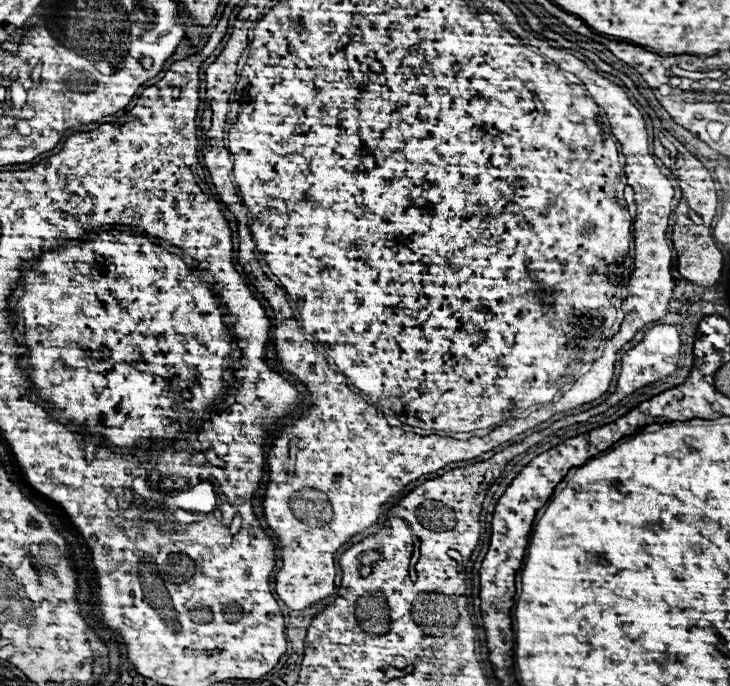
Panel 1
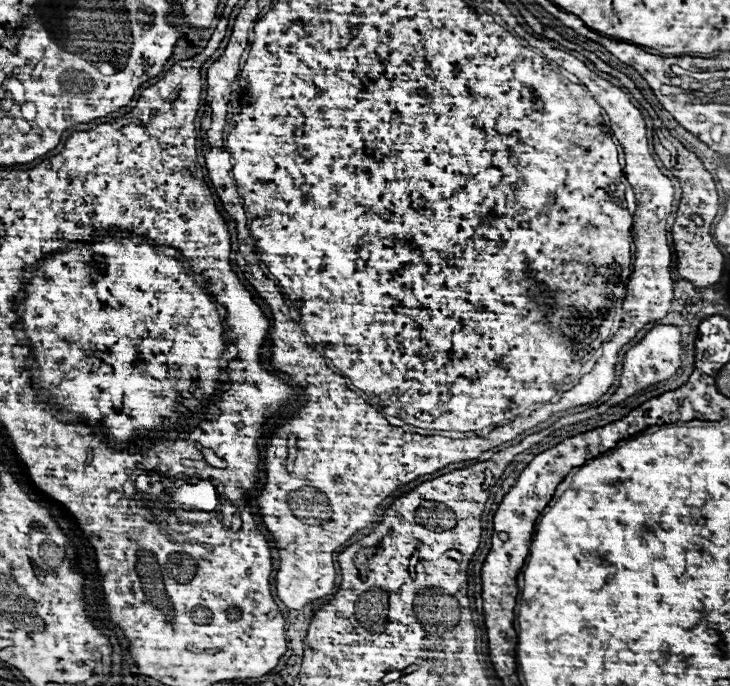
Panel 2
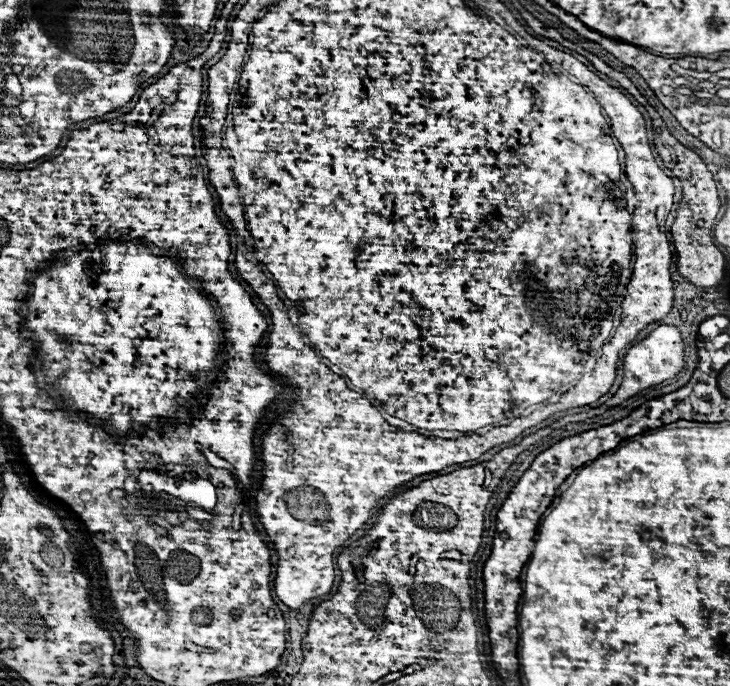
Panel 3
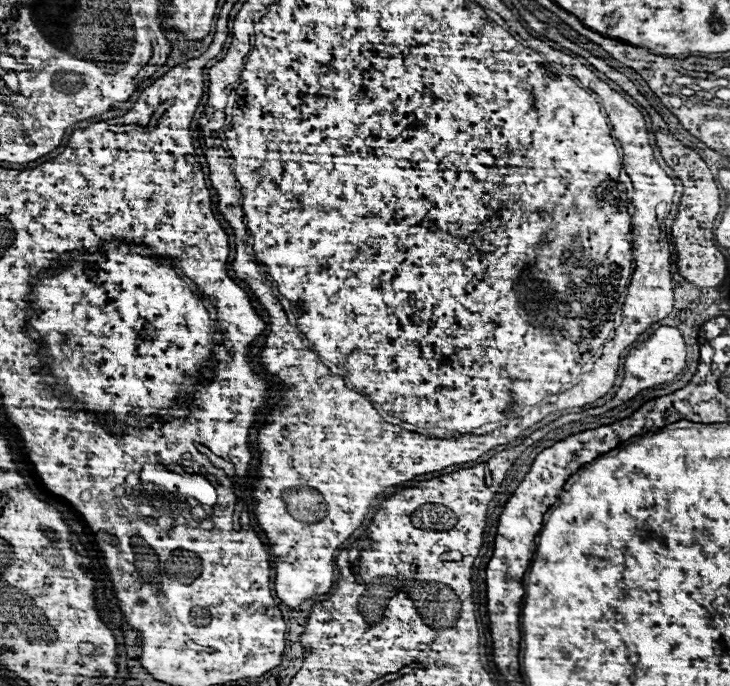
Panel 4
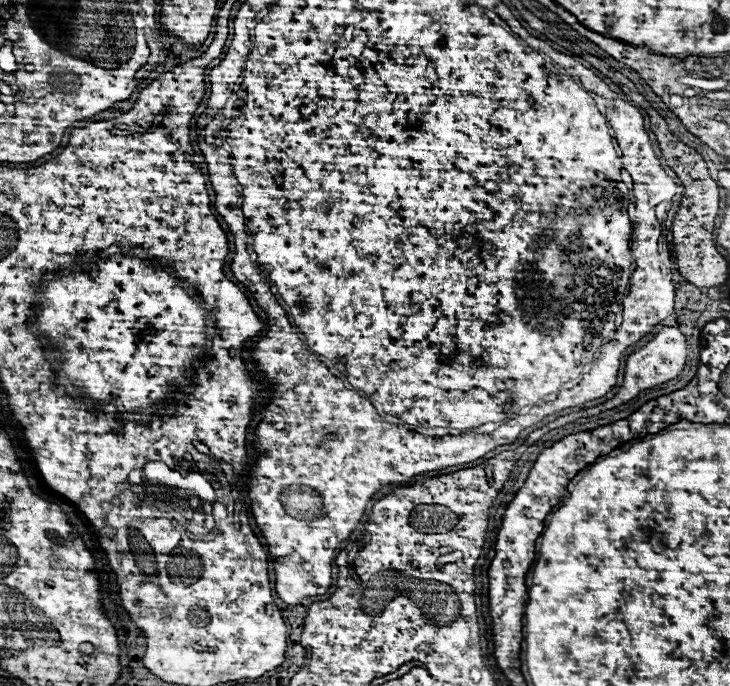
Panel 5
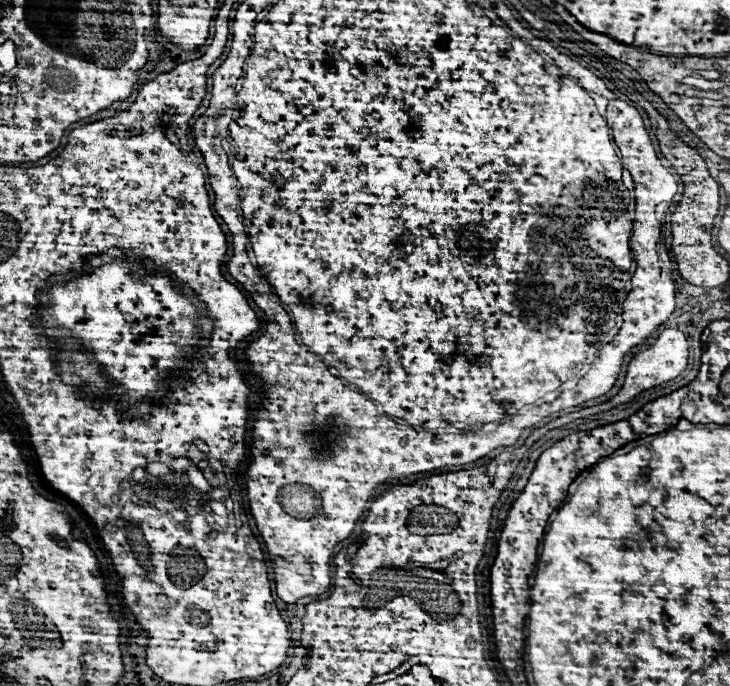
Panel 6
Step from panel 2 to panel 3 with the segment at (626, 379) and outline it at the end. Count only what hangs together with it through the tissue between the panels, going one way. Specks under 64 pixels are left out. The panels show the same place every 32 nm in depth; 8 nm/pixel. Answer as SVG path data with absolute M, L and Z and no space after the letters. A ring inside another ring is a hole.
M658 326L646 340L642 340L638 346L630 348L624 358L624 380L618 388L618 392L602 406L598 406L598 414L622 404L624 400L636 396L640 390L656 386L664 380L672 380L684 366L684 342L680 336L680 330L676 326Z

